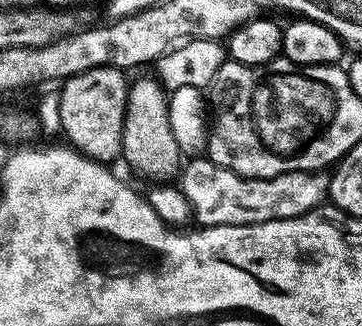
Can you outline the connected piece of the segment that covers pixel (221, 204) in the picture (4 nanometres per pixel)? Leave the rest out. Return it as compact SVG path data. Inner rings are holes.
M193 158L179 173L179 187L187 198L198 225L243 226L295 218L322 207L329 195L329 176L324 171L288 172L270 180L256 180L235 174L208 158Z

